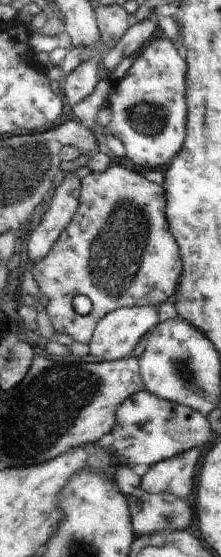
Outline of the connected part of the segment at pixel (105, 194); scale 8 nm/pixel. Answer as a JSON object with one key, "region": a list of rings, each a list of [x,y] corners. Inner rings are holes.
{"region":[[[120,165],[109,166],[103,172],[91,172],[81,180],[78,206],[72,220],[54,241],[44,260],[32,267],[39,292],[48,299],[47,306],[43,308],[55,332],[89,344],[98,321],[118,307],[157,307],[173,296],[183,264],[178,245],[164,218],[164,200],[163,185],[148,181],[143,175]],[[78,295],[84,295],[92,302],[93,309],[89,314],[80,315],[74,310],[72,300]]]}

